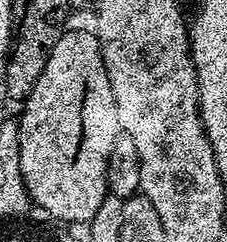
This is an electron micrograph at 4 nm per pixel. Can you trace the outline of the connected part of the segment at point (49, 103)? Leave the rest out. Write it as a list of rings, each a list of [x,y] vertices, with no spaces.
[[[64,30],[63,35],[53,45],[49,61],[45,61],[45,73],[37,77],[33,93],[22,100],[23,112],[17,116],[19,124],[19,156],[23,184],[32,204],[48,211],[63,223],[90,223],[93,213],[101,201],[109,194],[107,190],[107,170],[109,153],[113,153],[113,141],[121,134],[117,117],[117,101],[113,97],[113,85],[109,85],[109,73],[103,60],[103,44],[98,34],[91,31]]]

